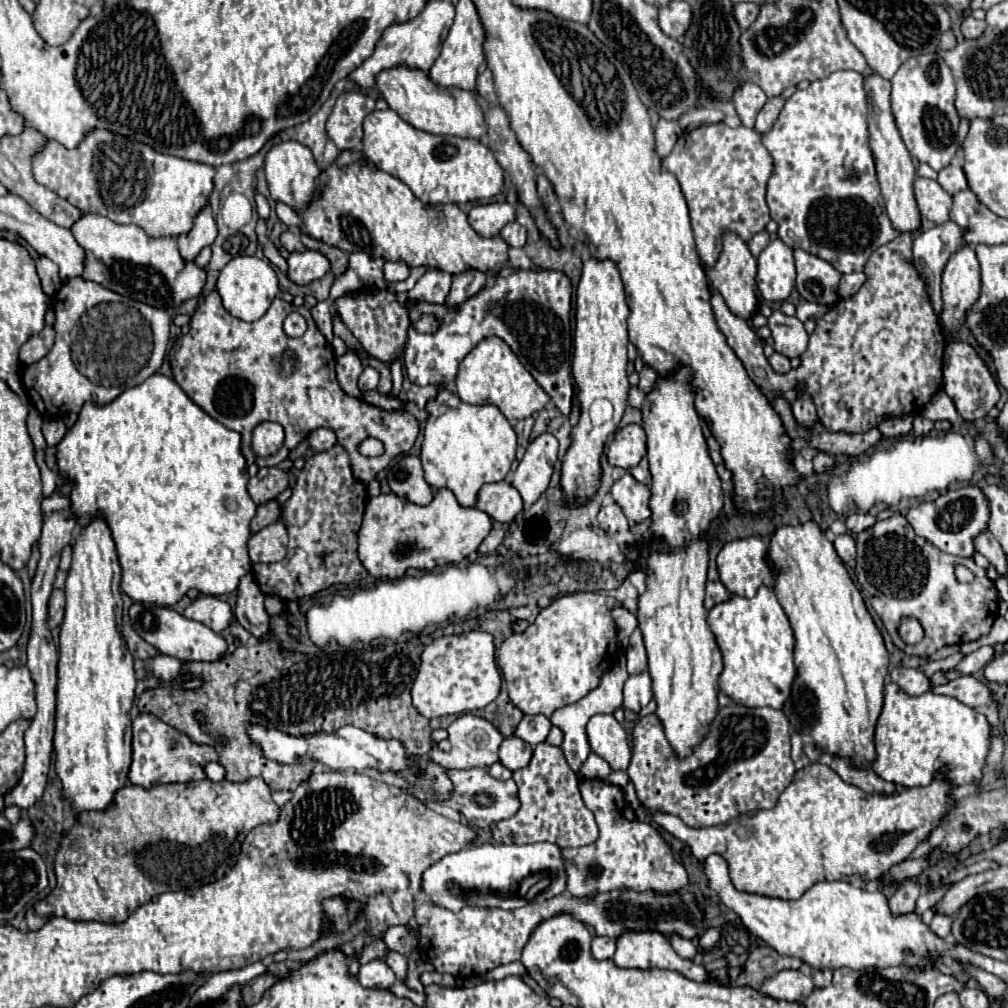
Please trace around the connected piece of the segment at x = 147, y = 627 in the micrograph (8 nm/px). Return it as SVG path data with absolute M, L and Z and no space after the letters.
M135 603L129 609L129 619L133 629L153 647L159 649L159 653L177 657L181 661L217 661L225 657L227 651L227 641L209 629L207 625L185 619L181 613L169 609L169 607L159 607L159 605L149 605L149 603Z

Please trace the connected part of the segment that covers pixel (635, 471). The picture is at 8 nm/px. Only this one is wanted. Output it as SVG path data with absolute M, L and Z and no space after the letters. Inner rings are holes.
M643 459L637 467L633 467L631 471L629 471L637 481L641 481L641 483L645 483L645 485L649 485L651 483L651 473L649 473L649 465L647 465L647 459Z

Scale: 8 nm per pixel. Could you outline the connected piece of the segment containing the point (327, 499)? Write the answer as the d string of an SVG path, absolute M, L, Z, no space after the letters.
M333 445L329 451L315 453L307 459L305 467L297 475L291 499L285 503L285 525L289 531L289 549L287 557L277 563L257 563L253 565L253 577L263 595L279 597L281 601L299 601L311 597L323 589L329 589L335 583L353 583L367 575L365 567L357 557L357 535L361 529L363 511L369 499L367 485L353 477L349 453L341 445Z

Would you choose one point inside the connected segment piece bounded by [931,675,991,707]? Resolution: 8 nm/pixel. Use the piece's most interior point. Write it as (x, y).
(968, 690)

